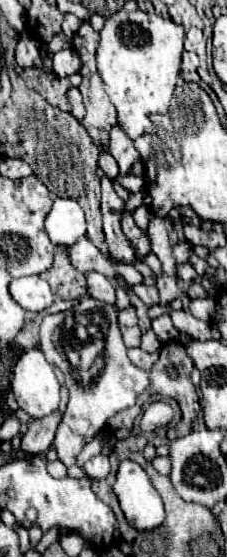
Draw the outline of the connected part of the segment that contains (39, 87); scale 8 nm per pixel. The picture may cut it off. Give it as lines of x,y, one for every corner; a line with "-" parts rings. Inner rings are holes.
25,68
21,76
27,82
27,86
33,88
37,94
41,94
51,106
57,106
63,112
71,112
71,104
65,92
81,84
82,78
79,73
59,80
55,74
49,74
43,68

